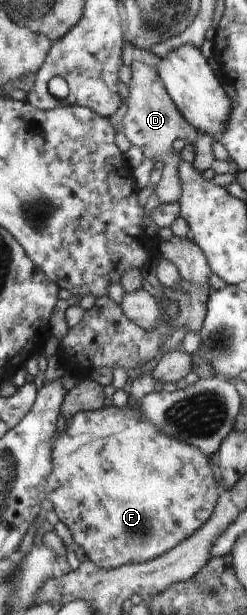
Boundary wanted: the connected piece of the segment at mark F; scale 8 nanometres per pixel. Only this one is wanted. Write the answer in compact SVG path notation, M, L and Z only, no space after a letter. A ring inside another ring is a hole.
M114 405L104 406L95 411L79 412L65 426L64 431L56 437L55 471L50 474L47 480L48 500L53 502L53 509L60 522L70 530L75 544L78 547L80 546L88 555L89 560L99 565L100 568L115 569L126 563L143 563L154 560L194 534L211 517L221 490L214 480L214 475L212 475L211 464L213 459L206 456L199 448L177 438L172 438L172 436L158 430L154 424L141 415L140 410L130 409L128 405L120 408Z

